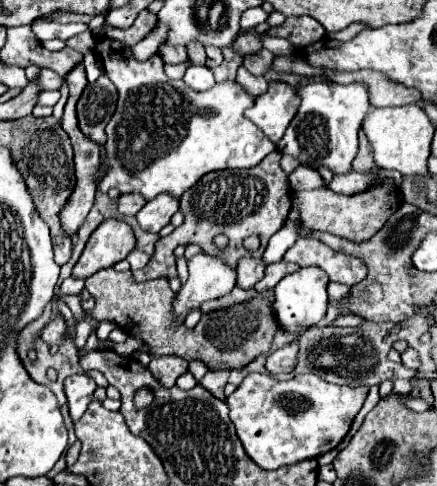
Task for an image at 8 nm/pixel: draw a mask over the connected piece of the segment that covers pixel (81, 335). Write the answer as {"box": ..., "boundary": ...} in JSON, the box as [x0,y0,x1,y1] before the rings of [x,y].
{"box":[74,322,92,350],"boundary":[[[79,322],[76,324],[76,338],[74,338],[74,344],[78,350],[82,350],[86,346],[86,340],[92,331],[92,325],[88,322]]]}

